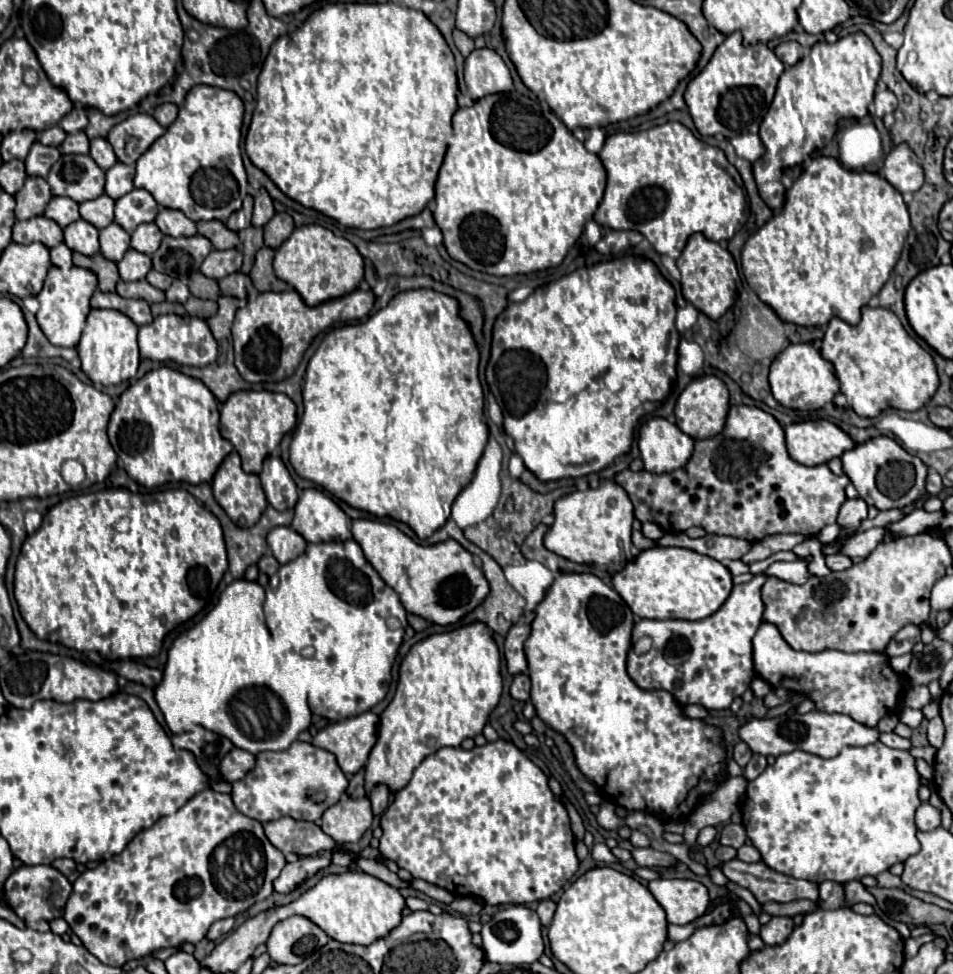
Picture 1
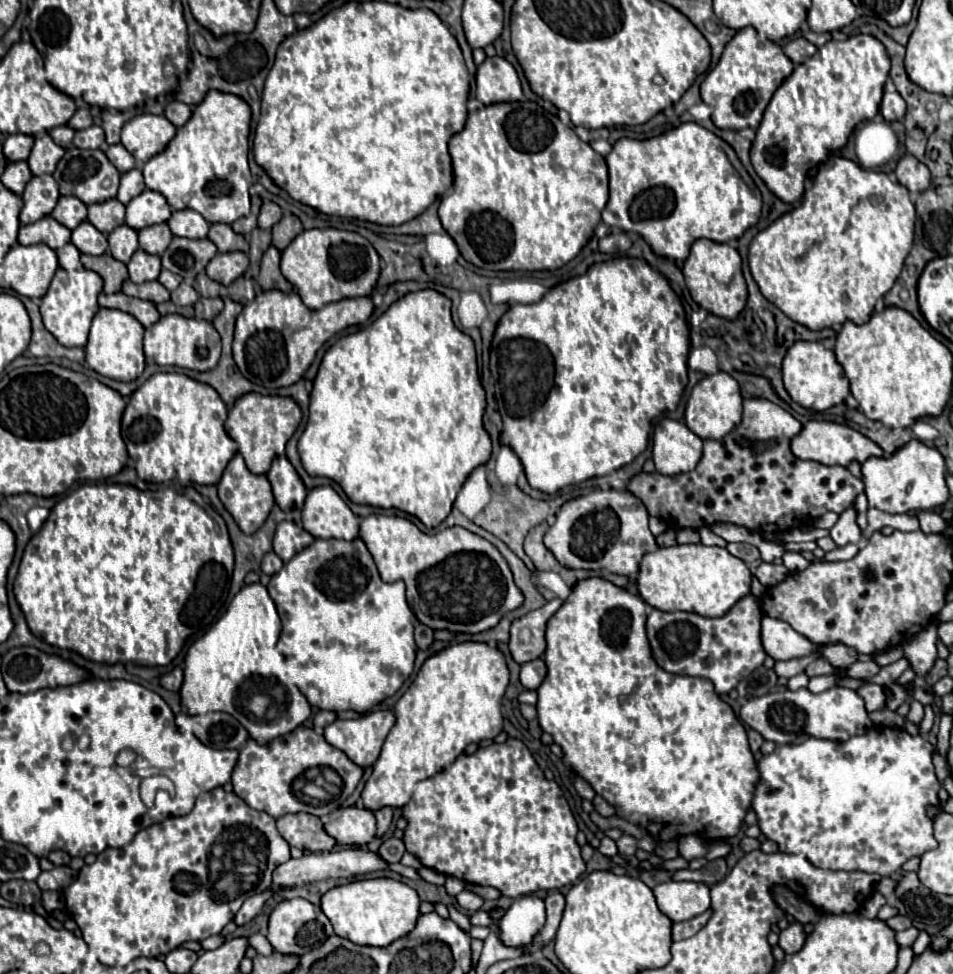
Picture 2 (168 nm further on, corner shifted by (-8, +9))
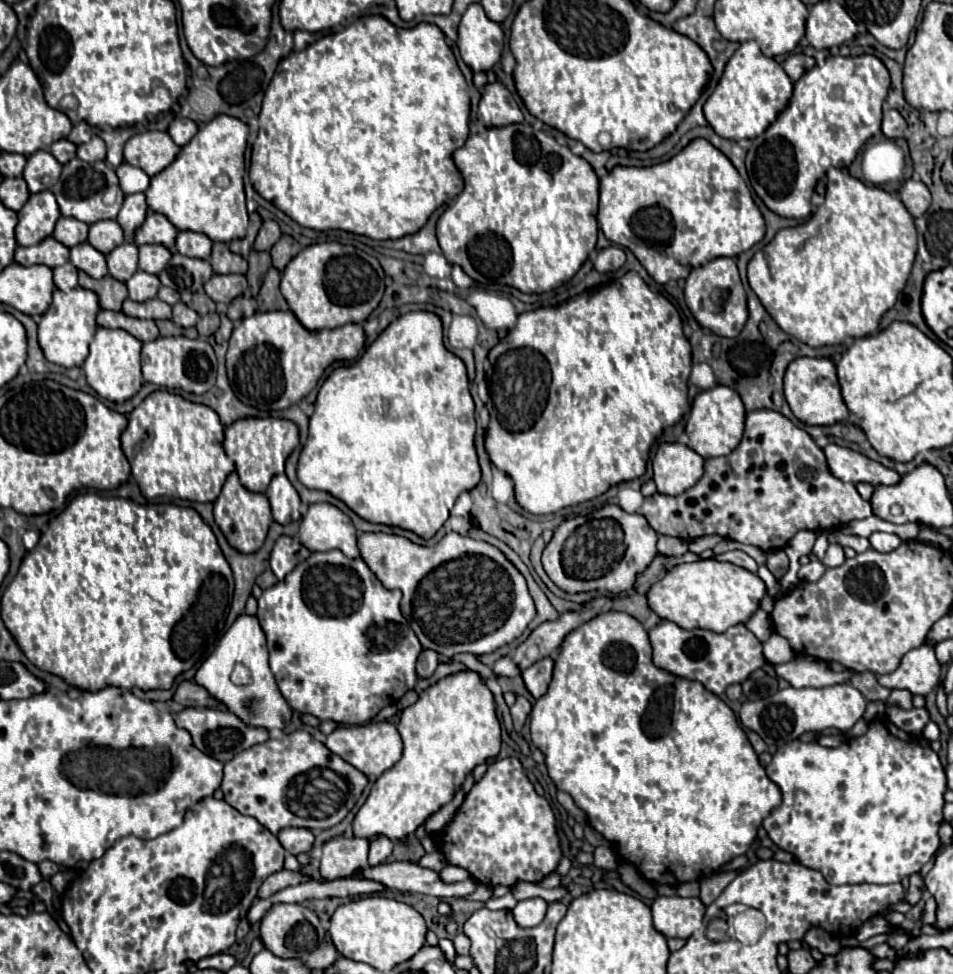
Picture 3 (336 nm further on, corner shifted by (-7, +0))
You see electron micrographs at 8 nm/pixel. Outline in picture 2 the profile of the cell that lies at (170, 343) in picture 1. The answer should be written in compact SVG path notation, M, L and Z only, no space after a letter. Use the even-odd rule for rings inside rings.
M179 313L165 315L157 323L145 329L145 355L153 357L159 365L177 365L195 371L209 371L217 365L221 355L221 337L217 329L213 329L211 321L205 319L189 319Z

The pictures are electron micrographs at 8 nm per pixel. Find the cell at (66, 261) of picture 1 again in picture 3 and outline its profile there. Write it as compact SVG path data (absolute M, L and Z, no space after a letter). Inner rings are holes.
M66 262L58 268L54 268L54 284L58 290L72 290L78 286L78 270L72 262Z

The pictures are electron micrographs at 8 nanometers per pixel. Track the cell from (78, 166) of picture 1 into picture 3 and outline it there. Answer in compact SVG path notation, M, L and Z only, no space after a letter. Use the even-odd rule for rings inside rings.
M74 158L74 160L64 164L60 180L56 182L56 186L52 186L52 194L56 196L56 202L60 206L62 216L76 218L76 220L80 220L84 224L94 224L94 222L100 222L100 220L114 220L118 216L118 210L120 210L122 202L124 202L124 194L118 188L116 202L110 204L110 206L104 204L102 196L104 196L104 190L108 186L118 188L118 176L116 176L114 168L108 162L92 162L92 164L88 164L88 162L82 162L78 158Z

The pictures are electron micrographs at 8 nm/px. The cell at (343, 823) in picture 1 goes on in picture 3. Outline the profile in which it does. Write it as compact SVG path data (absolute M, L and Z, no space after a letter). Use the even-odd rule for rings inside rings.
M338 836L322 848L320 874L324 880L350 878L368 866L368 840Z

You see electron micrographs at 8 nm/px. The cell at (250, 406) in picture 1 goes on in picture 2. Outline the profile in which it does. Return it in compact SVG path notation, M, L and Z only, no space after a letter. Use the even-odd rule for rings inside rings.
M245 393L239 397L229 411L225 421L225 431L233 441L239 445L239 453L243 455L251 473L267 473L271 461L277 455L283 455L285 443L295 433L301 423L301 409L293 397L279 397L279 395L261 395L261 393Z

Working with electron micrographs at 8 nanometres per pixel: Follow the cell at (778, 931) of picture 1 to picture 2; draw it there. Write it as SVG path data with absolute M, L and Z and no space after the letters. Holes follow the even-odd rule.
M789 923L787 929L783 929L779 933L779 947L785 951L785 953L795 953L803 947L805 943L805 931L803 931L803 925L801 923Z

